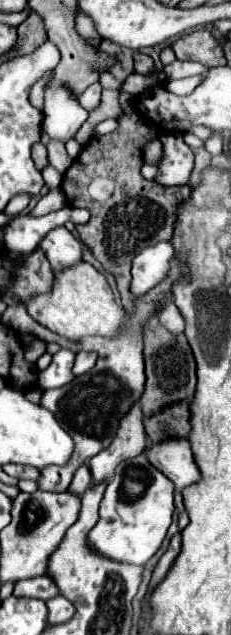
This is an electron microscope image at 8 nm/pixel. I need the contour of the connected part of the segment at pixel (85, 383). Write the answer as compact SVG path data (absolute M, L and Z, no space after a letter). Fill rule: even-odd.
M177 251L173 255L173 261L169 261L169 265L171 265L169 277L165 277L161 285L155 285L149 293L137 299L137 305L129 313L129 327L131 327L129 333L125 333L125 337L85 337L85 341L81 341L81 349L99 353L95 367L89 373L73 379L71 383L57 389L47 389L43 393L41 405L49 409L57 417L61 427L73 437L75 449L73 449L73 457L69 459L69 465L63 467L47 465L45 469L41 469L41 477L37 479L39 489L67 491L73 473L79 469L79 465L83 465L101 449L109 447L113 439L113 431L119 425L119 417L123 417L131 409L131 405L143 395L145 373L143 373L143 349L141 349L141 321L145 321L145 317L153 317L161 301L171 293L173 281L179 281L183 277L181 267L177 265Z

